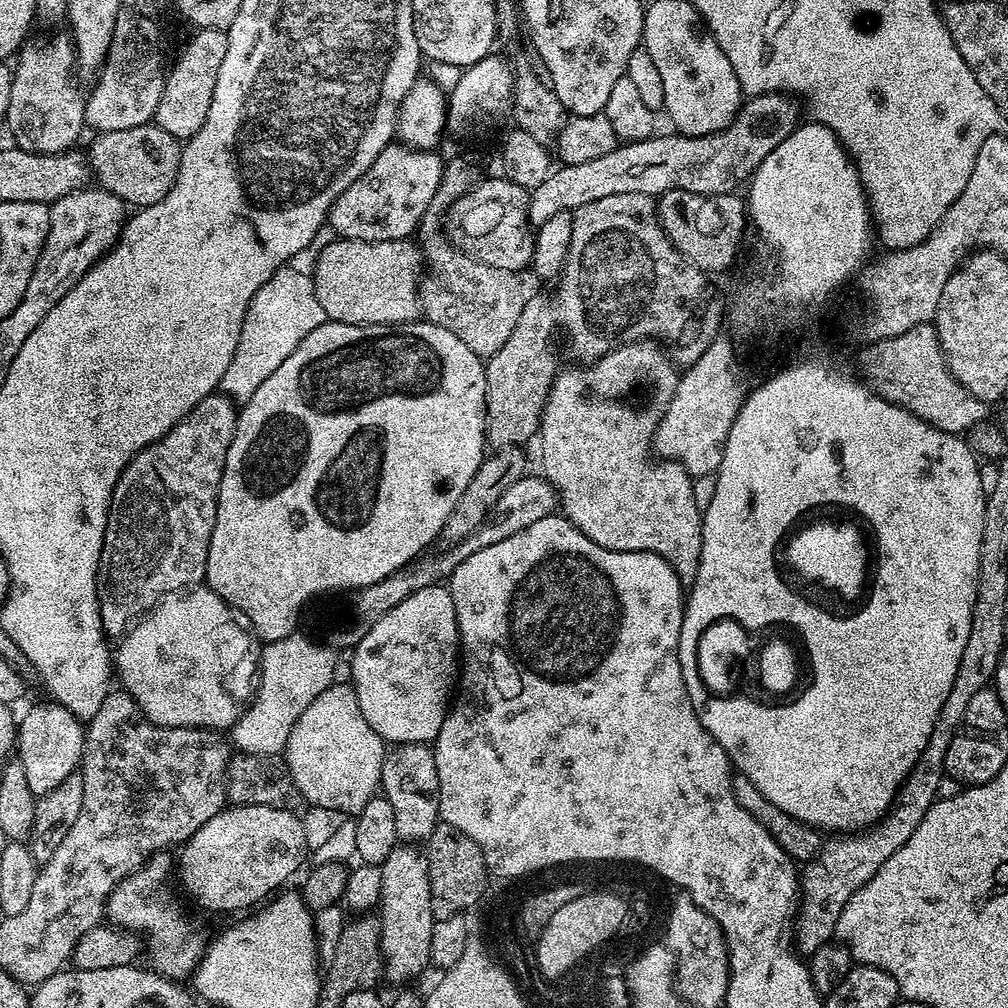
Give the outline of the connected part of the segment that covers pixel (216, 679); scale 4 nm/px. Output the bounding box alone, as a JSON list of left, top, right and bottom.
[114,586,259,729]

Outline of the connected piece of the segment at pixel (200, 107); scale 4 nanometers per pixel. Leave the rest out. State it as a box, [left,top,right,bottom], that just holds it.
[154,28,228,142]

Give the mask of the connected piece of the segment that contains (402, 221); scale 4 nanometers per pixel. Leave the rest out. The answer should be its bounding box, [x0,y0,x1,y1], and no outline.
[328,142,445,242]

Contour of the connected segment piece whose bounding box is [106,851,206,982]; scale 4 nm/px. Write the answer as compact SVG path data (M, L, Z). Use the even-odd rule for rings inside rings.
M167 851L157 852L156 855L152 856L149 860L147 860L147 862L143 864L143 866L141 866L141 868L138 869L137 872L131 872L131 874L129 874L127 878L121 880L120 883L116 885L116 889L112 891L108 896L108 907L106 909L106 916L107 919L111 921L113 925L115 925L115 927L124 929L127 932L143 934L144 936L145 934L148 935L148 942L146 938L146 956L148 952L149 958L152 959L151 967L155 969L155 971L159 972L160 975L165 976L167 980L184 982L187 981L186 979L187 976L189 979L189 977L191 977L193 973L195 973L196 967L199 966L200 964L200 959L204 957L204 951L206 949L206 939L204 940L204 936L202 933L196 932L195 926L192 925L191 918L188 917L186 913L184 913L184 908L182 905L180 905L181 897L178 895L178 892L177 892L178 897L176 897L176 892L174 889L172 889L172 880L174 884L174 860L173 857L171 860L171 858L168 856L171 855L169 855Z

